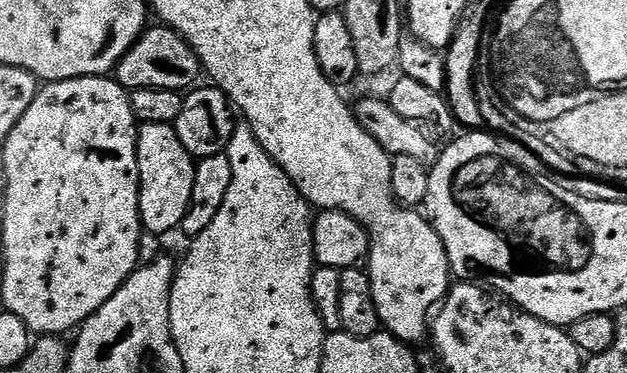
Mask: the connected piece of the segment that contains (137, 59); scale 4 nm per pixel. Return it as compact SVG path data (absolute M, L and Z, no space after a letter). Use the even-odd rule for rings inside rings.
M155 24L144 29L143 35L129 48L117 67L117 80L130 92L141 88L161 88L187 92L196 85L201 75L201 63L195 49L166 24ZM152 29L152 30L151 30ZM195 82L195 83L194 83Z

